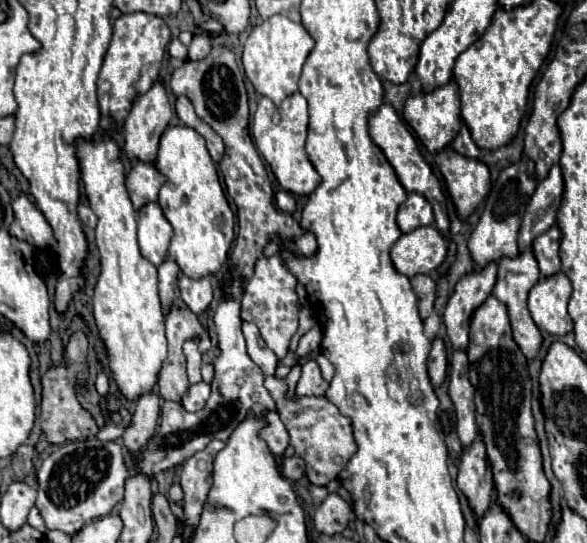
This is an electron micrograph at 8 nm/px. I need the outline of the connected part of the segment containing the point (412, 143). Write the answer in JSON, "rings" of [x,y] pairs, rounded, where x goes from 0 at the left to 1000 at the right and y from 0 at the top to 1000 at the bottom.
{"rings":[[[654,190],[644,204],[637,204],[637,208],[630,212],[630,252],[634,252],[637,263],[654,278],[658,293],[661,293],[664,304],[671,308],[671,315],[675,315],[681,337],[688,341],[688,348],[692,348],[692,352],[709,352],[709,355],[722,359],[722,363],[736,374],[739,396],[743,396],[743,418],[746,418],[746,425],[750,425],[750,429],[760,436],[760,444],[763,444],[763,473],[760,473],[760,481],[756,481],[753,492],[750,492],[750,499],[760,506],[763,495],[770,492],[773,477],[777,477],[777,448],[770,444],[767,400],[763,400],[763,374],[760,374],[760,363],[756,363],[756,352],[753,352],[753,341],[750,341],[746,326],[739,322],[736,308],[733,308],[733,304],[726,300],[726,293],[719,289],[709,256],[702,252],[698,238],[681,223],[681,215],[678,215],[675,204],[668,201],[668,193]]]}

